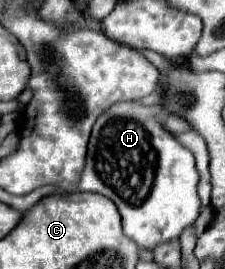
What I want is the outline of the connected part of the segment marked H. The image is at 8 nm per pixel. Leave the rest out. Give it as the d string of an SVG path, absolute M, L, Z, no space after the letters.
M129 101L115 103L105 111L93 127L87 163L79 179L79 191L93 191L109 197L123 217L125 235L141 249L151 251L161 243L179 239L201 211L195 157L161 127L155 119L157 109L159 107L145 107L139 101Z

